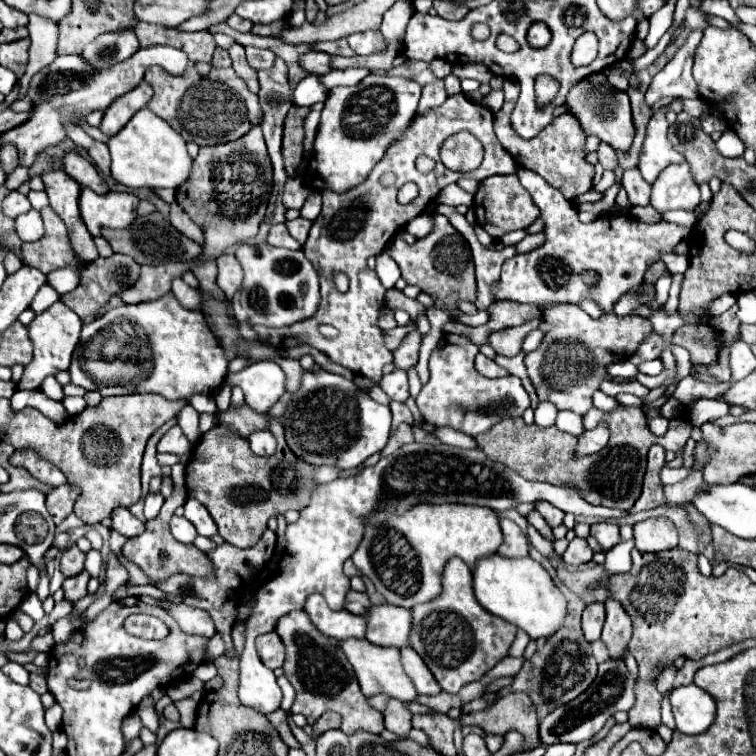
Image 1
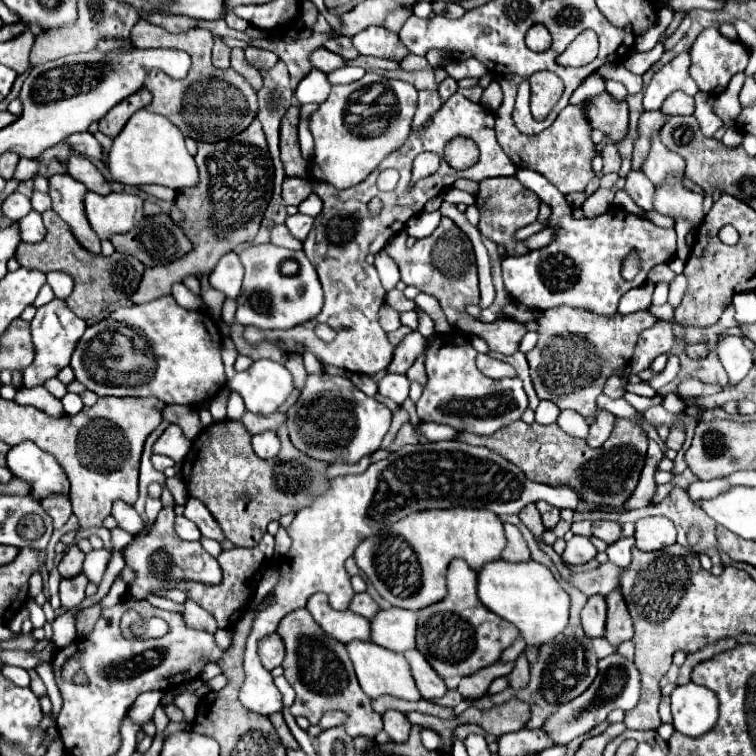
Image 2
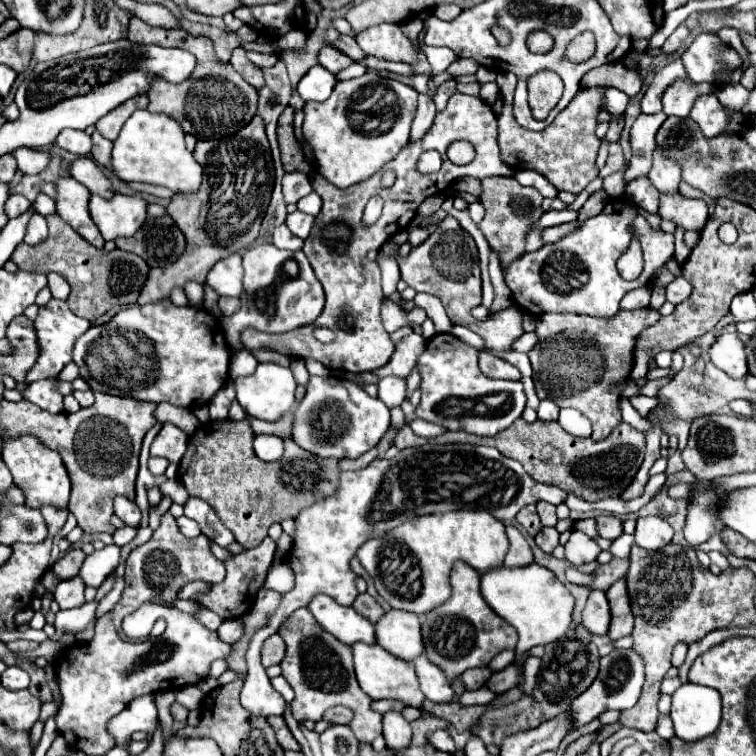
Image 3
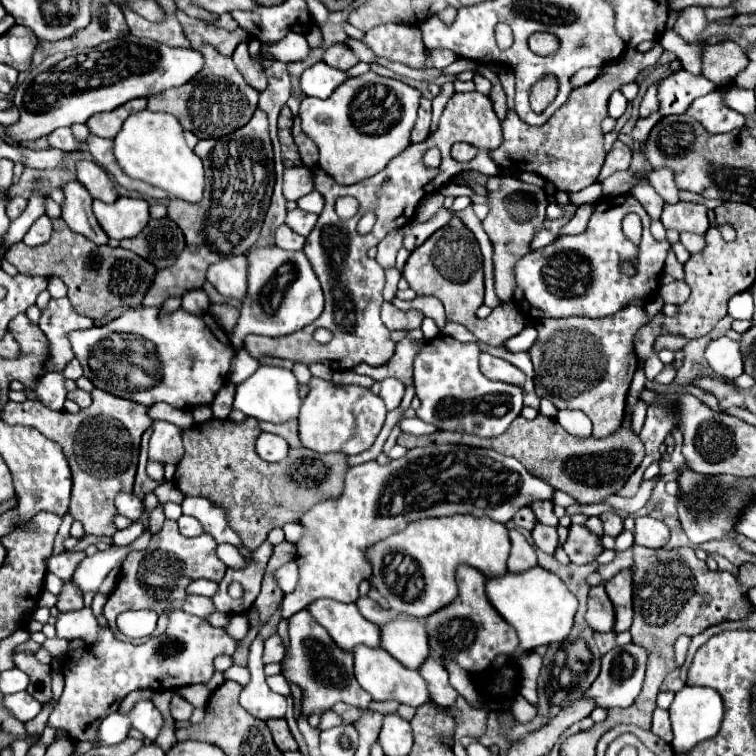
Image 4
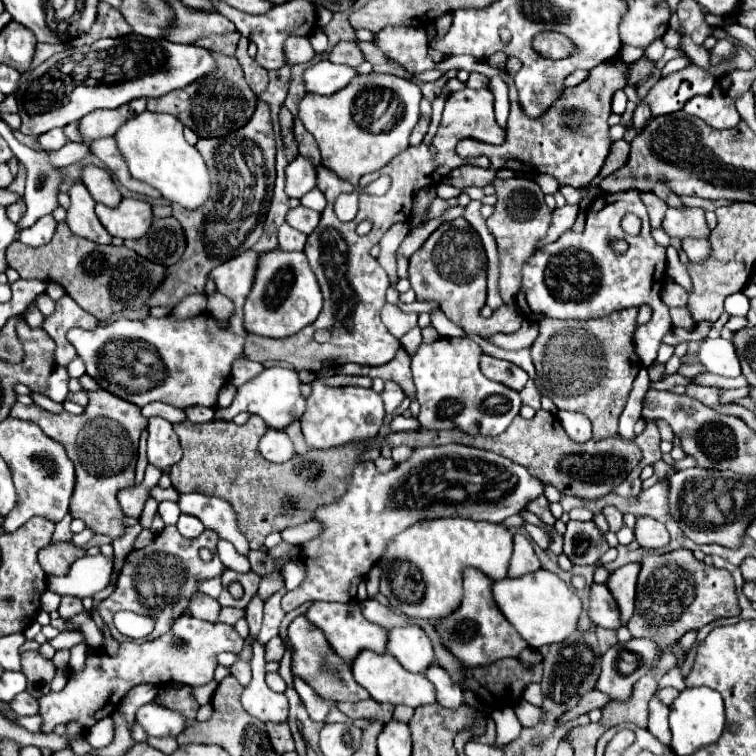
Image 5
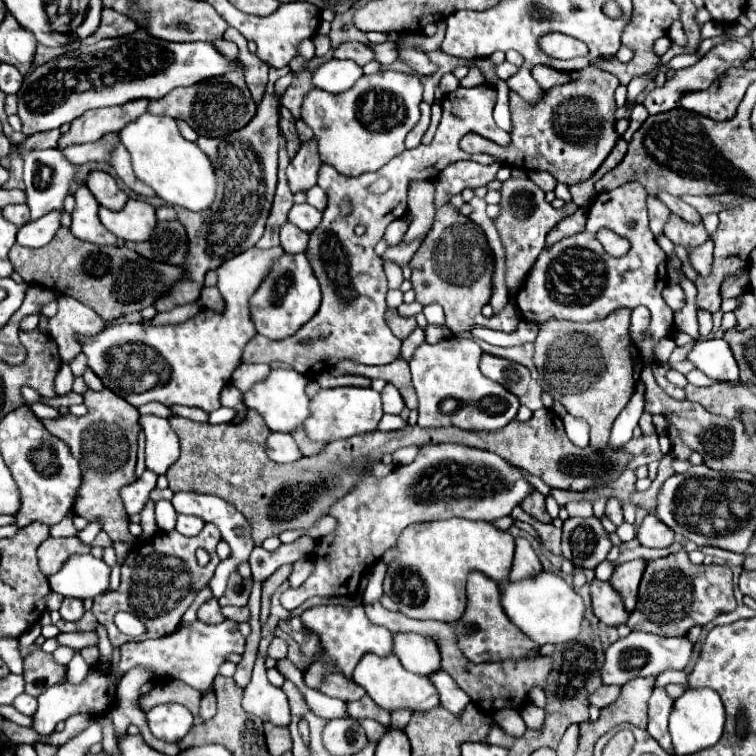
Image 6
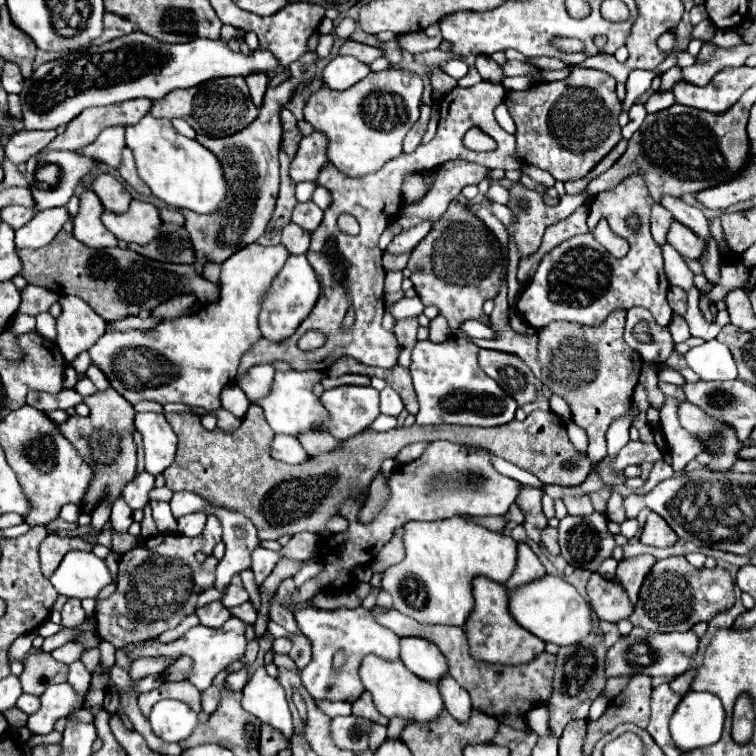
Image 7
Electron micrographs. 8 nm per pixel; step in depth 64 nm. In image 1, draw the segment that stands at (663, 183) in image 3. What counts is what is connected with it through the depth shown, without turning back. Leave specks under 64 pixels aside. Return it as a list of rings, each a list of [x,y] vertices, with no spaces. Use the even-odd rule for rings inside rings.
[[[682,100],[672,102],[666,108],[660,108],[648,122],[648,132],[644,138],[644,146],[640,152],[640,164],[638,170],[642,172],[642,178],[646,182],[654,182],[660,174],[660,170],[664,170],[664,166],[668,166],[670,162],[682,162],[684,156],[678,154],[674,150],[674,146],[668,140],[668,120],[666,120],[666,112],[682,112]]]

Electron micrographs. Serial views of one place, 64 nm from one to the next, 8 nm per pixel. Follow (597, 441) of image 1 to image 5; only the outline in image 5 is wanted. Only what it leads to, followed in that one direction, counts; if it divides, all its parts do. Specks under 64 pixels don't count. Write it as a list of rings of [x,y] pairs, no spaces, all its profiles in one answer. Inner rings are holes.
[[[634,306],[596,320],[544,318],[538,322],[540,336],[530,348],[536,366],[536,386],[556,408],[586,414],[594,426],[596,440],[618,434],[618,418],[626,406],[632,382],[642,368],[632,342],[636,316],[638,308]]]

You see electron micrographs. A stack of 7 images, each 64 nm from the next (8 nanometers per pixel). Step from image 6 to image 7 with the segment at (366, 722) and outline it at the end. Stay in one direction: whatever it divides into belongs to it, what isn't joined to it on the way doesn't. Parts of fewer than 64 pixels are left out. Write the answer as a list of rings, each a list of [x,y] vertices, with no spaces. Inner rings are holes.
[[[374,724],[372,731],[369,734],[369,748],[373,752],[375,752],[379,746],[386,740],[387,738],[387,728],[386,726],[382,726],[380,724]]]

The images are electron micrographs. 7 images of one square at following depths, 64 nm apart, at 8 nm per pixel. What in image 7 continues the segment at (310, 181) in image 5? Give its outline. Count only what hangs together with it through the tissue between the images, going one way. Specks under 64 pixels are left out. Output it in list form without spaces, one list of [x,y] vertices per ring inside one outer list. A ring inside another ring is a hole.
[[[312,132],[302,138],[300,148],[290,162],[290,178],[298,182],[316,182],[320,168],[328,162],[326,158],[326,138],[320,132]]]

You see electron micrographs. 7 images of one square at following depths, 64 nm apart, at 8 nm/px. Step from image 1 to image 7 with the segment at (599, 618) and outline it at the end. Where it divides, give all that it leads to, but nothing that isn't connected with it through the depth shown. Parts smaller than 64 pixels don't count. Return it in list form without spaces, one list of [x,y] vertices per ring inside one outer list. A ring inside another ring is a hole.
[[[598,572],[590,576],[586,590],[592,608],[600,620],[620,622],[628,618],[634,610],[634,606],[628,602],[628,594],[624,594],[624,590],[618,584],[604,580]]]

